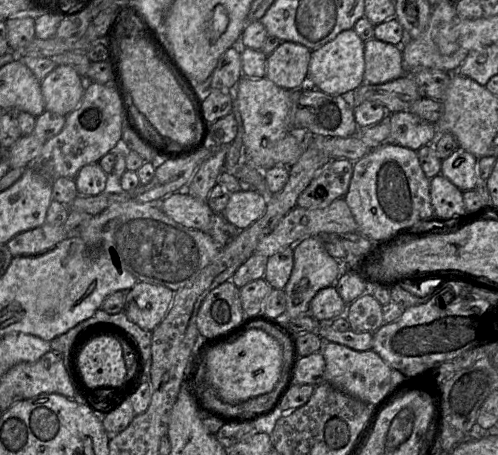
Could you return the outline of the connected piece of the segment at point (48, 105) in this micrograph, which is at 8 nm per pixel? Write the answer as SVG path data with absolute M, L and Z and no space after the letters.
M57 65L40 82L45 110L67 116L79 106L87 82L93 81L89 81L87 77L82 78L71 66Z

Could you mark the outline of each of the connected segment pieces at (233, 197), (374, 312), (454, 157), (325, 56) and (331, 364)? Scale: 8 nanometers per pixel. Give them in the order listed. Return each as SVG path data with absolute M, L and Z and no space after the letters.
M240 190L230 195L222 214L228 222L243 230L264 215L267 205L268 197L256 190Z
M366 292L348 304L346 317L355 332L376 332L384 323L383 306Z
M458 148L442 160L441 173L460 190L475 190L478 183L478 159L473 154Z
M349 29L313 50L308 66L307 84L330 95L349 96L364 84L364 44L354 29Z
M324 342L325 382L367 404L375 405L391 389L392 368L374 350L356 351L335 342Z

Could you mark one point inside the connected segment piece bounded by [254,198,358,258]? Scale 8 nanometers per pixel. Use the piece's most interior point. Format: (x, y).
(337, 218)

